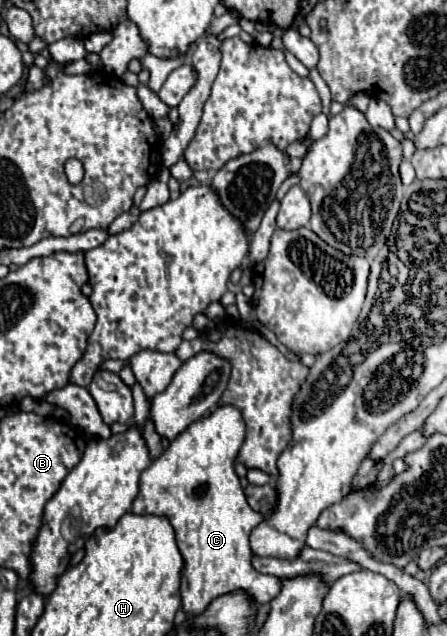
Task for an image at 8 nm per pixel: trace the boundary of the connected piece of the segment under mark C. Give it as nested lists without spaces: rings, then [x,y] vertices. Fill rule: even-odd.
[[[219,404],[187,426],[159,458],[141,474],[141,490],[133,502],[135,514],[167,516],[185,560],[181,576],[181,608],[187,616],[201,614],[211,600],[233,590],[247,590],[257,604],[271,602],[281,592],[277,576],[265,576],[251,566],[249,532],[263,518],[251,510],[235,472],[235,460],[245,440],[245,422],[237,406]]]

